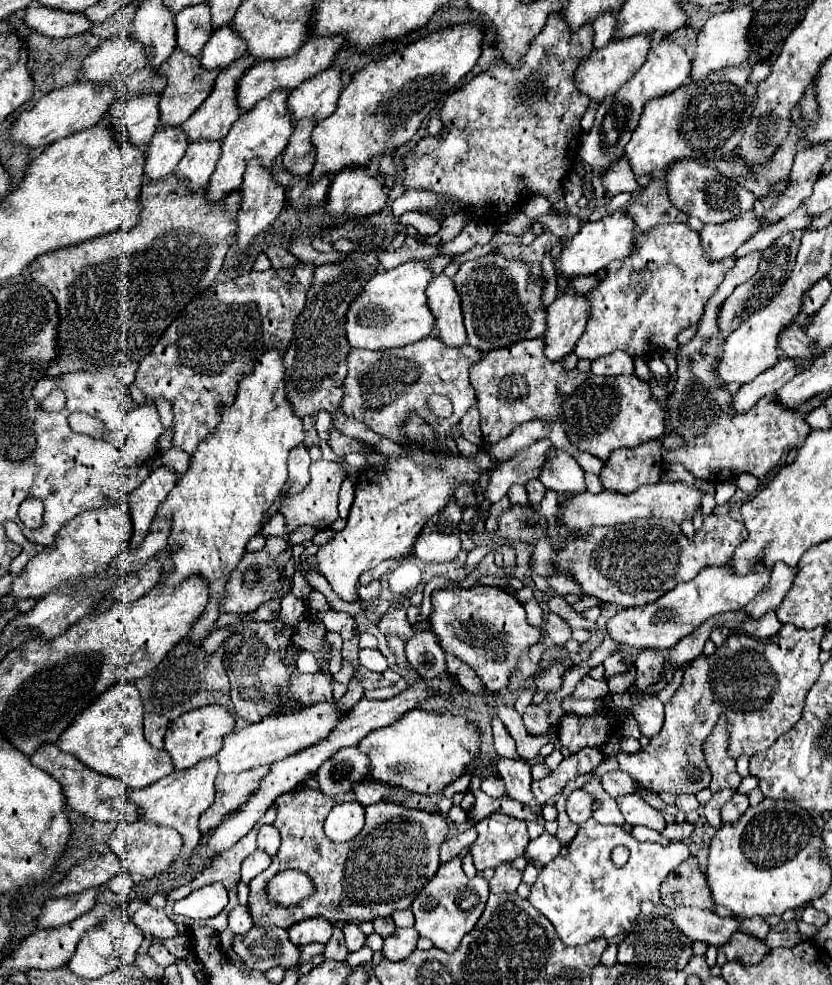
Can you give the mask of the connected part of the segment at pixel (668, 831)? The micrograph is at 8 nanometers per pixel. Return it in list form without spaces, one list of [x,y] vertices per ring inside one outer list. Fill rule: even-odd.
[[[675,822],[675,824],[667,824],[667,828],[661,832],[669,842],[677,842],[677,840],[685,840],[693,834],[695,826],[689,822]]]

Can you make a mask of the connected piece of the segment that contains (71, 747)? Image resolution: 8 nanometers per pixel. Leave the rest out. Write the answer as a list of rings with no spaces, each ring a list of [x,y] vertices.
[[[119,682],[77,716],[69,730],[65,730],[65,734],[59,738],[57,746],[61,752],[79,758],[79,762],[83,762],[87,768],[125,782],[129,790],[145,788],[163,776],[173,774],[175,768],[167,750],[153,748],[143,738],[143,712],[145,708],[135,684]]]

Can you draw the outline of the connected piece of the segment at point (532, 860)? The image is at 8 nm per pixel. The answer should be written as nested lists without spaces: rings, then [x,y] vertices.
[[[543,832],[539,838],[531,840],[529,846],[525,848],[527,864],[547,866],[559,854],[559,848],[561,848],[559,840],[555,836],[551,836],[549,832]]]

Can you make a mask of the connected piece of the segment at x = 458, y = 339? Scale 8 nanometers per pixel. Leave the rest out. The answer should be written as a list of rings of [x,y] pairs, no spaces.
[[[437,276],[427,286],[427,304],[435,316],[435,334],[437,338],[449,346],[457,348],[467,342],[461,302],[455,292],[453,280],[447,276]]]

